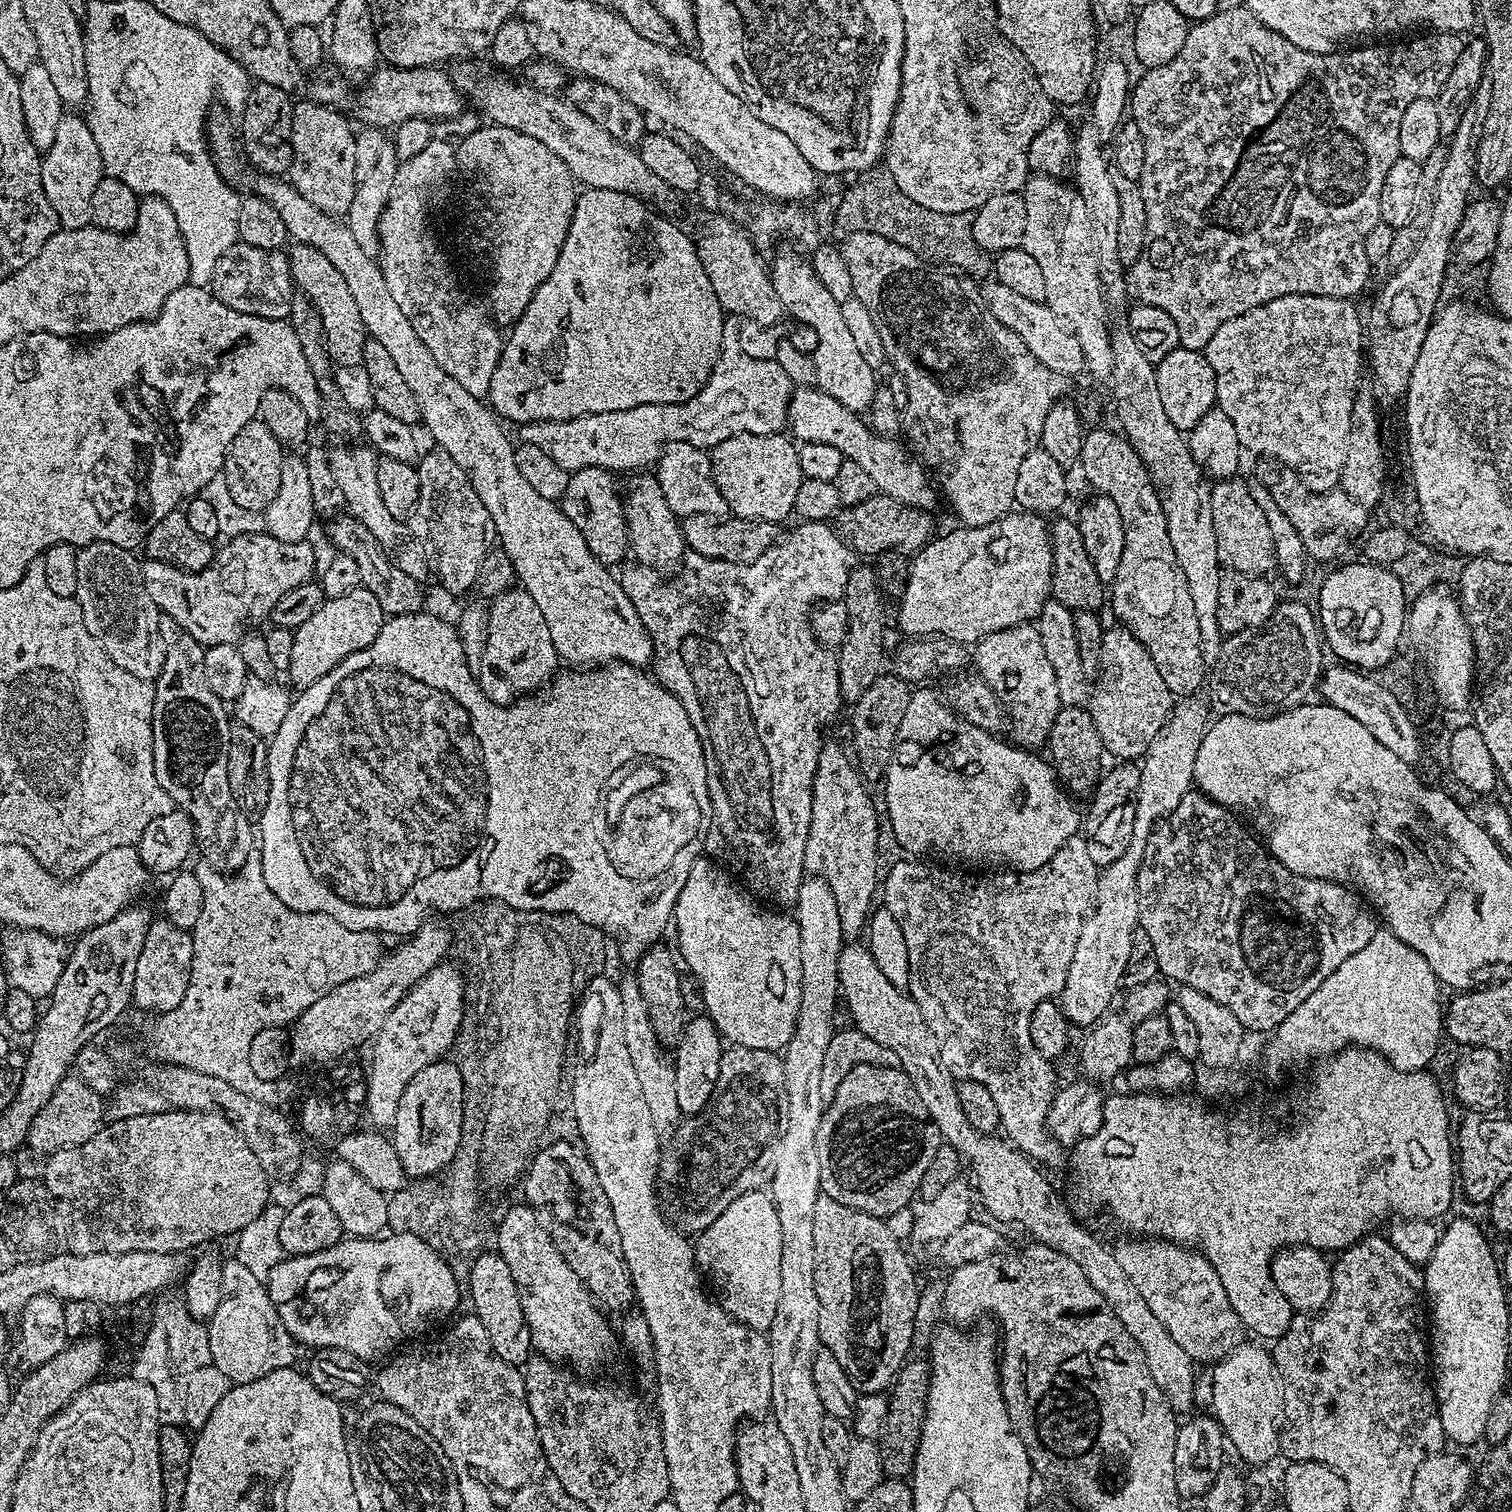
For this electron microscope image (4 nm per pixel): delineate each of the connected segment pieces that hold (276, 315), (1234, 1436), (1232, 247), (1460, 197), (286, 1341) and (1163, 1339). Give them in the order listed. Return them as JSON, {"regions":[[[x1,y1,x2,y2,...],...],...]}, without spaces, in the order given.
{"regions":[[[239,240,219,259,212,275,210,290,224,305,238,313,271,320,287,319,291,315,293,298,296,295,285,251,263,250]],[[1241,1342,1237,1344,1233,1352,1228,1353,1223,1360,1219,1361,1215,1365,1216,1368,1212,1372,1212,1408,1210,1408,1211,1415,1215,1416,1216,1420,1220,1424,1220,1430,1224,1433,1224,1439,1232,1448,1245,1460,1248,1466,1268,1466,1275,1456,1281,1455,1280,1451,1280,1433,1282,1431,1282,1421,1284,1419,1284,1397,1282,1395,1282,1385,1280,1383,1280,1377,1276,1374,1276,1364,1272,1361,1271,1351,1266,1347,1259,1348,1256,1344,1247,1344,1247,1342]],[[1224,6,1210,18,1195,21,1175,58,1157,68,1147,69,1131,89,1130,116,1138,130,1142,130,1142,142,1146,146,1146,166,1138,181,1142,202,1146,202,1146,242,1142,254,1138,254,1138,262,1127,269,1128,286,1139,303,1158,306,1158,310,1166,310,1166,314,1174,318,1180,347,1203,352,1222,322,1230,322,1230,318,1254,310,1274,298,1333,296,1347,300,1356,298,1367,286,1368,275,1374,272,1374,268,1366,258,1366,234,1380,223,1382,182,1386,182,1390,166,1401,157,1398,129,1402,126,1402,114,1406,114,1410,102,1418,102,1418,98,1436,100,1443,93,1446,78,1450,78,1450,70,1454,70,1465,45,1454,32,1432,30,1413,36,1416,37,1405,44,1372,42,1339,52,1311,52,1294,46,1294,42,1286,42,1282,34,1267,28,1247,7]],[[1485,73,1478,86,1472,89,1471,98,1463,103,1464,110,1452,132,1452,141,1447,141,1446,166,1435,188,1430,226,1422,242,1418,243,1413,257,1392,272,1393,276,1373,298,1368,316,1366,312,1366,360,1372,363,1372,376,1376,379,1374,396,1377,401,1396,400,1399,396,1401,399,1407,393,1414,362,1418,362,1422,342,1441,307,1440,291,1446,288,1444,275,1448,272,1448,256,1450,260,1462,214,1466,214,1466,206,1473,199,1472,188,1477,187,1478,142,1482,142,1482,126,1486,124,1491,102,1493,79]],[[240,1258,225,1259,221,1268,218,1309,207,1325,212,1363,235,1384,256,1381,274,1370,293,1367,300,1346,286,1330,263,1279,258,1278]],[[860,942,845,943,838,962,842,1000,848,1003,851,1023,862,1034,874,1038,874,1042,882,1042,882,1046,890,1046,890,1050,898,1054,900,1067,914,1082,914,1090,918,1090,918,1098,922,1098,926,1114,930,1114,934,1126,938,1126,943,1143,952,1146,967,1163,968,1160,972,1163,979,1203,984,1203,993,1221,1001,1220,996,1221,1001,1225,1017,1224,1032,1235,1029,1237,1035,1243,1045,1244,1074,1258,1074,1262,1086,1270,1086,1278,1090,1278,1094,1290,1098,1290,1098,1294,1106,1298,1110,1310,1118,1314,1118,1322,1126,1326,1130,1338,1138,1342,1146,1358,1146,1366,1150,1366,1150,1378,1158,1382,1158,1390,1162,1390,1177,1413,1191,1413,1192,1395,1196,1392,1196,1372,1192,1369,1195,1367,1190,1354,1186,1354,1186,1350,1182,1350,1182,1346,1178,1346,1178,1342,1166,1334,1166,1326,1162,1326,1162,1322,1158,1322,1158,1317,1150,1311,1150,1306,1146,1306,1146,1301,1142,1294,1138,1294,1134,1282,1130,1282,1126,1270,1118,1266,1115,1251,1109,1245,1107,1248,1094,1233,1087,1232,1072,1217,1063,1198,1040,1173,1043,1171,1011,1143,1003,1139,995,1140,995,1135,979,1132,970,1126,970,1118,962,1114,962,1102,958,1102,957,1081,940,1060,938,1042,930,1026,926,1026,922,1010,918,1010,911,996,896,988,894,982,889,982,886,974,878,970,878,962,874,962,868,947,856,943]]]}

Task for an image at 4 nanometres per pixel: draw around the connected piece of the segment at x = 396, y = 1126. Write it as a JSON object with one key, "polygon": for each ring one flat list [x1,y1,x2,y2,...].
{"polygon":[[448,1058,436,1060,418,1071,418,1074,410,1079,409,1085,402,1090,397,1114,390,1127,390,1139,404,1167,405,1177,432,1176,439,1168,441,1170,447,1169,458,1150,460,1139,466,1134,466,1128,464,1128,466,1126,466,1107,464,1105,462,1074,459,1063,452,1061,451,1064,449,1060]]}

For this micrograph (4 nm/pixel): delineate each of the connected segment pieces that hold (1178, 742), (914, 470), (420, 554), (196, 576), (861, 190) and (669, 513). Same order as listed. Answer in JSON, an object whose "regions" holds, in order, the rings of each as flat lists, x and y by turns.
{"regions":[[[1196,702,1177,703,1166,726,1158,730,1158,738,1150,742,1140,764,1140,793,1136,799,1134,834,1130,834,1130,846,1126,846,1122,858,1099,869,1096,877,1096,898,1084,920,1082,934,1078,934,1070,974,1066,974,1066,986,1058,997,1063,1013,1075,1027,1089,1028,1103,1019,1116,991,1117,996,1121,991,1126,962,1130,962,1130,938,1134,938,1134,930,1140,922,1138,870,1146,854,1146,842,1156,825,1170,815,1184,795,1194,788,1194,762,1206,731,1206,719,1203,710,1192,703]],[[800,386,793,391,788,404,787,427,790,432,792,428,791,435,797,441,808,443,801,443,798,448,801,477,836,481,844,459,853,460,870,474,874,486,883,495,915,508,935,509,938,492,919,459,907,447,904,449,899,439,879,436,857,413,842,406,818,387]],[[371,446,364,448,348,448,345,452,328,452,328,461,334,474,334,482,342,489,346,498,346,509,378,542,378,546,399,569,410,574,419,582,430,576,430,565,424,554,424,548,414,538,411,527,405,521,394,518,390,509,383,504,382,494,378,491,378,453]],[[262,531,247,532,241,536,225,539,223,543,221,548,219,545,215,549,210,566,206,566,200,572,187,572,166,562,150,559,145,559,140,565,142,582,150,598,154,598,154,606,158,606,163,615,178,622,184,632,190,634,190,638,205,646,236,644,249,629,256,626,259,620,267,621,271,617,274,606,278,606,278,598,290,594,294,586,309,583,318,572,316,552,308,540,300,540,296,544,278,542,278,538,268,535,267,531]],[[887,170,876,171,869,171,863,178,857,179,860,181,853,188,843,189,838,200,840,209,834,212,834,220,839,227,840,224,844,227,845,233,877,232,912,252,919,252,921,257,933,256,944,263,941,265,961,268,956,269,961,273,984,272,987,268,989,271,989,253,983,252,974,242,967,215,938,214,938,210,926,210,926,206,918,206,918,202,906,198,906,194,898,190,894,178]],[[644,470,633,476,636,477,629,482,628,488,626,484,626,491,622,496,631,555,636,555,635,559,639,563,658,570,661,574,671,573,679,569,686,555,684,536,680,533,680,520,674,510,670,510,670,505,662,494,662,486,658,486,651,471]]]}

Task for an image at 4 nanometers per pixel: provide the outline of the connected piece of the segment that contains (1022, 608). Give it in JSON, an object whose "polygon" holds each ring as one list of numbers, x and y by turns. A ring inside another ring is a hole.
{"polygon":[[1013,510,998,522,990,522,986,526,978,526,977,528,956,526,953,532,948,532,945,536,937,535,929,540,919,552,911,557,907,577,902,584,904,597,900,600,900,628,904,631,903,635,908,638,942,635,947,640,955,640,957,644,972,646,981,636,986,634,994,634,998,630,1006,630,1019,624,1035,621,1036,617,1040,615,1042,606,1052,594,1052,538,1046,527,1046,520,1045,524,1044,520,1043,515,1034,512]]}

